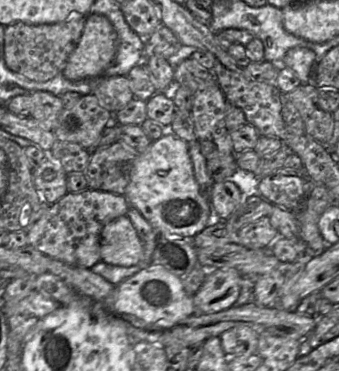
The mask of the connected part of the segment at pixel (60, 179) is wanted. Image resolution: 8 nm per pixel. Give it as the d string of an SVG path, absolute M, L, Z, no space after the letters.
M50 153L33 169L36 190L47 204L53 204L68 193L67 175L62 164Z

